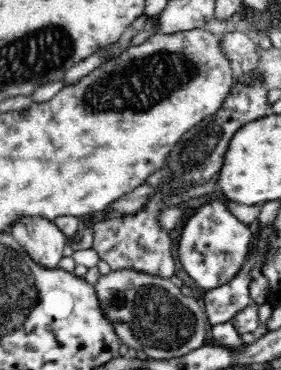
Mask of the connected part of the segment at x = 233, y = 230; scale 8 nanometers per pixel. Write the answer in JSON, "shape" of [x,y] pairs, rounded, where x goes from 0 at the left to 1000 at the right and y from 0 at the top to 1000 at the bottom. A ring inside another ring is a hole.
{"shape":[[[790,541],[733,546],[655,600],[633,651],[633,700],[655,732],[722,784],[804,770],[851,743],[883,678],[904,619],[847,595]]]}

